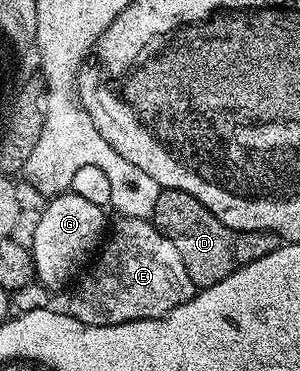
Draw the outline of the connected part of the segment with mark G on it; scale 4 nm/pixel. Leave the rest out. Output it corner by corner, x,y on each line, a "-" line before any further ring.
64,193
52,196
41,210
31,248
36,282
50,289
68,288
78,272
94,258
95,252
102,246
107,235
105,214
99,205
91,205
91,201
78,195

